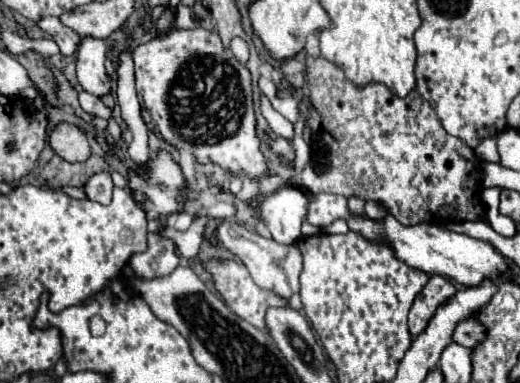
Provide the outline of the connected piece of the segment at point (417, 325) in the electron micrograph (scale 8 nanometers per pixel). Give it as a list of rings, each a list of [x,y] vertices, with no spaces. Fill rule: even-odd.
[[[430,276],[428,284],[422,288],[422,292],[416,296],[412,308],[410,308],[410,316],[408,316],[408,328],[412,336],[418,336],[426,330],[430,318],[434,316],[436,308],[442,306],[450,296],[456,294],[454,284],[444,278],[444,276]]]

